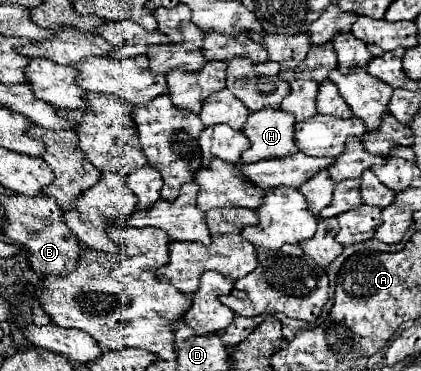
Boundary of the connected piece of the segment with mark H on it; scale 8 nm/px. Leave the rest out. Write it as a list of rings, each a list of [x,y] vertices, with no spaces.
[[[273,107],[249,113],[241,131],[251,141],[251,147],[241,153],[241,161],[255,163],[257,159],[287,157],[297,153],[299,149],[293,137],[293,123],[293,115]]]

